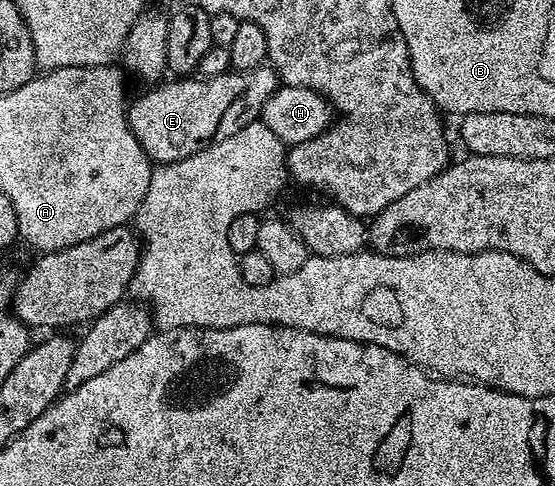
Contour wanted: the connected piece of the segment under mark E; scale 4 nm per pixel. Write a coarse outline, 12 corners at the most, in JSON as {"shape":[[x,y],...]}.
{"shape":[[267,63],[164,80],[127,106],[152,162],[189,159],[260,120]]}

